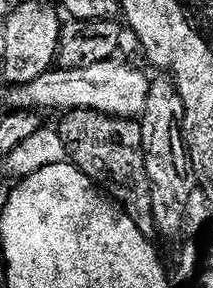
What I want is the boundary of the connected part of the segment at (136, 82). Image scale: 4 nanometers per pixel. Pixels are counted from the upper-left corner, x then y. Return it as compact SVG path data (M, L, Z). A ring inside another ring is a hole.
M110 60L80 66L74 70L54 68L31 80L27 87L30 107L41 110L99 110L104 114L115 114L118 118L136 119L145 111L150 79L141 70L125 62Z

